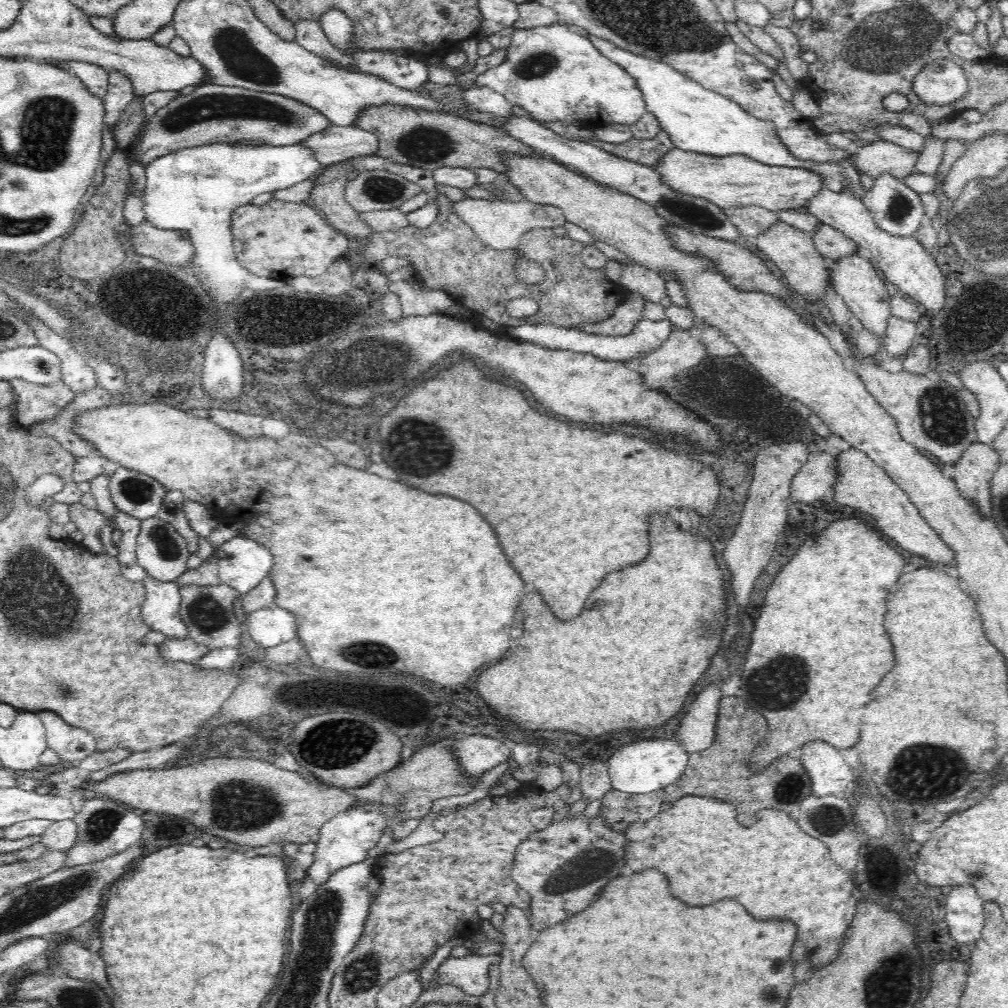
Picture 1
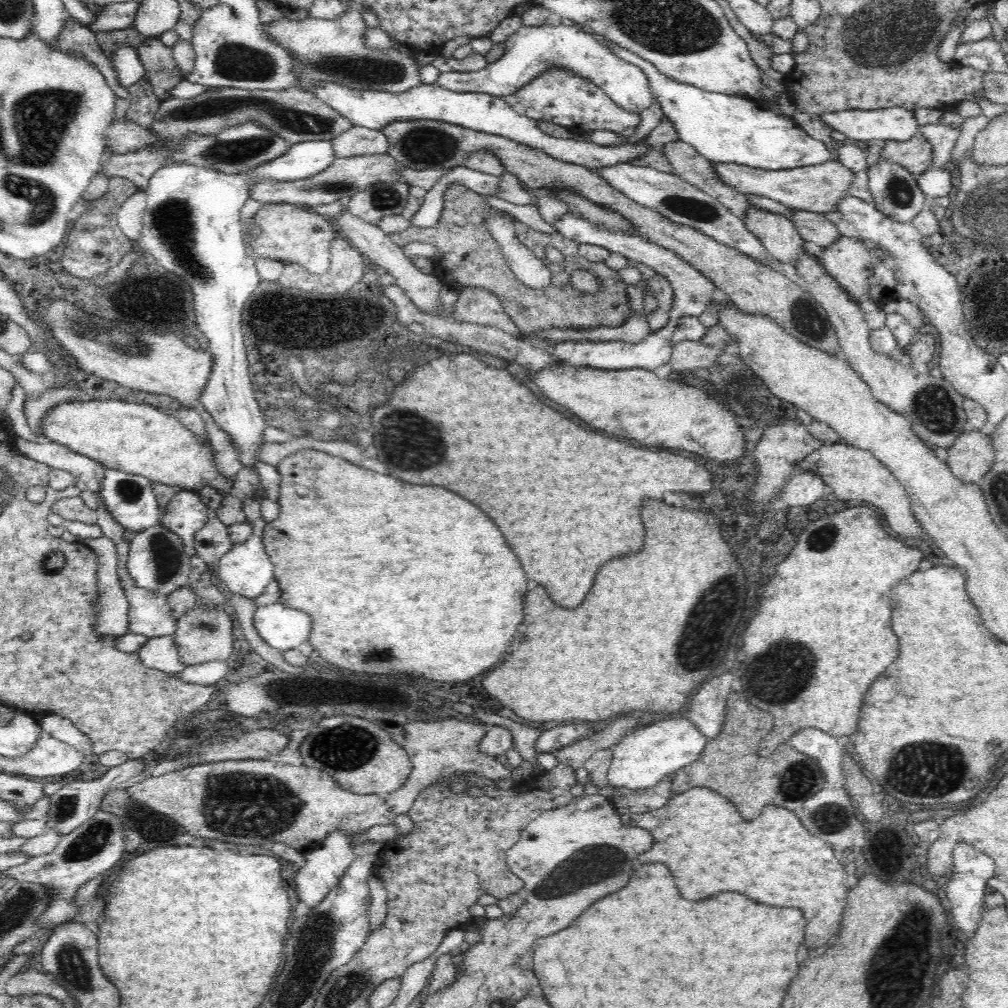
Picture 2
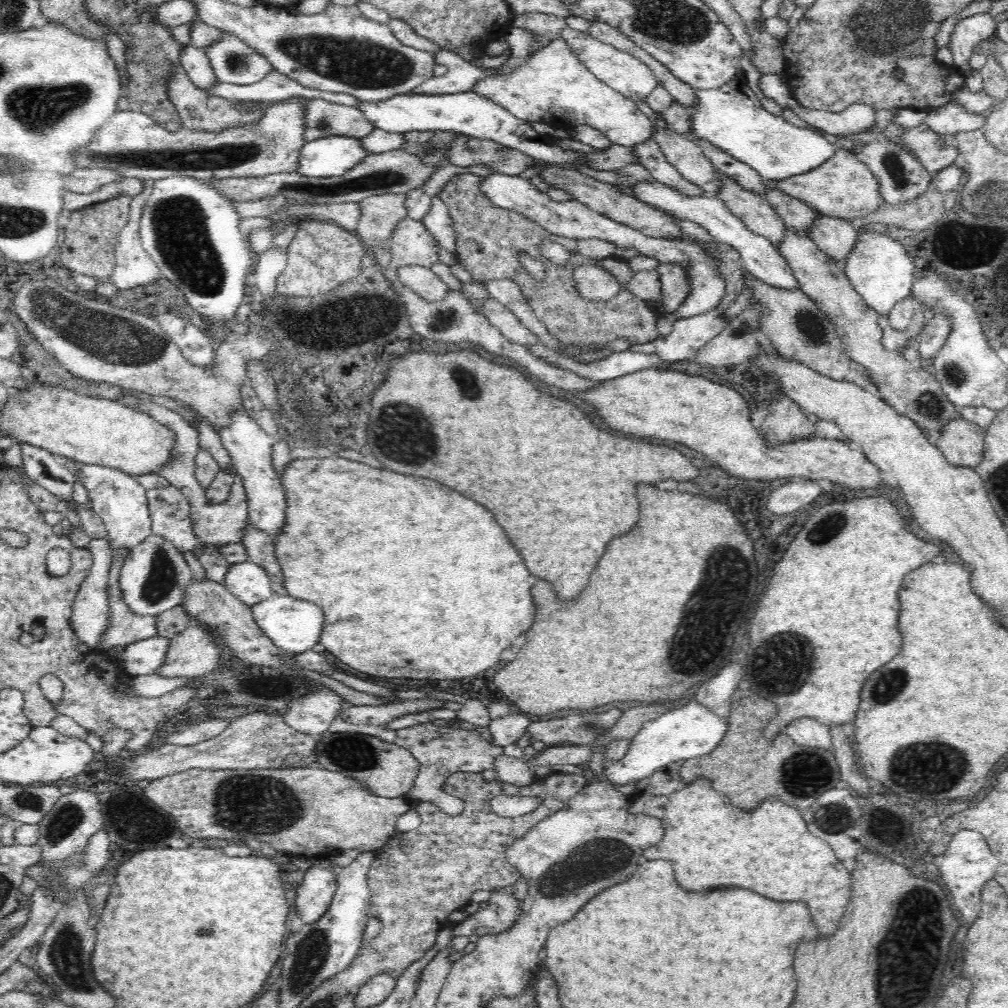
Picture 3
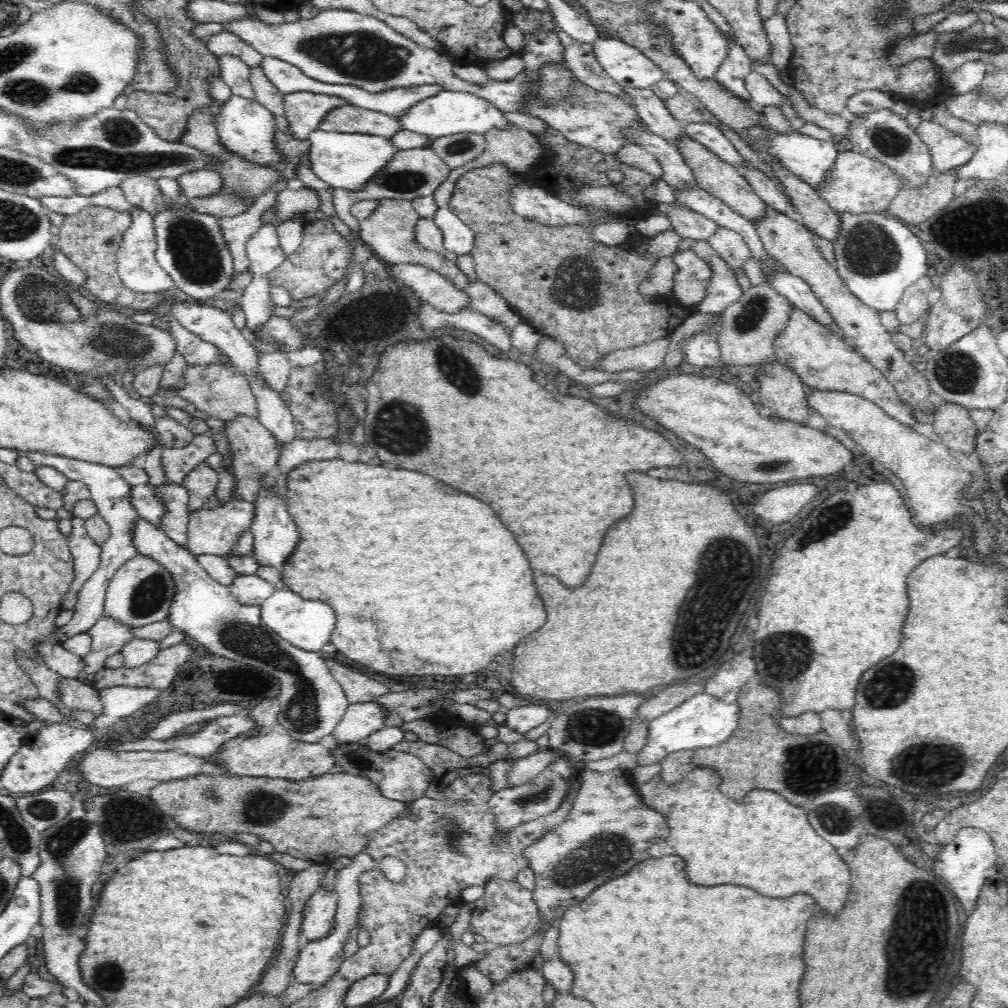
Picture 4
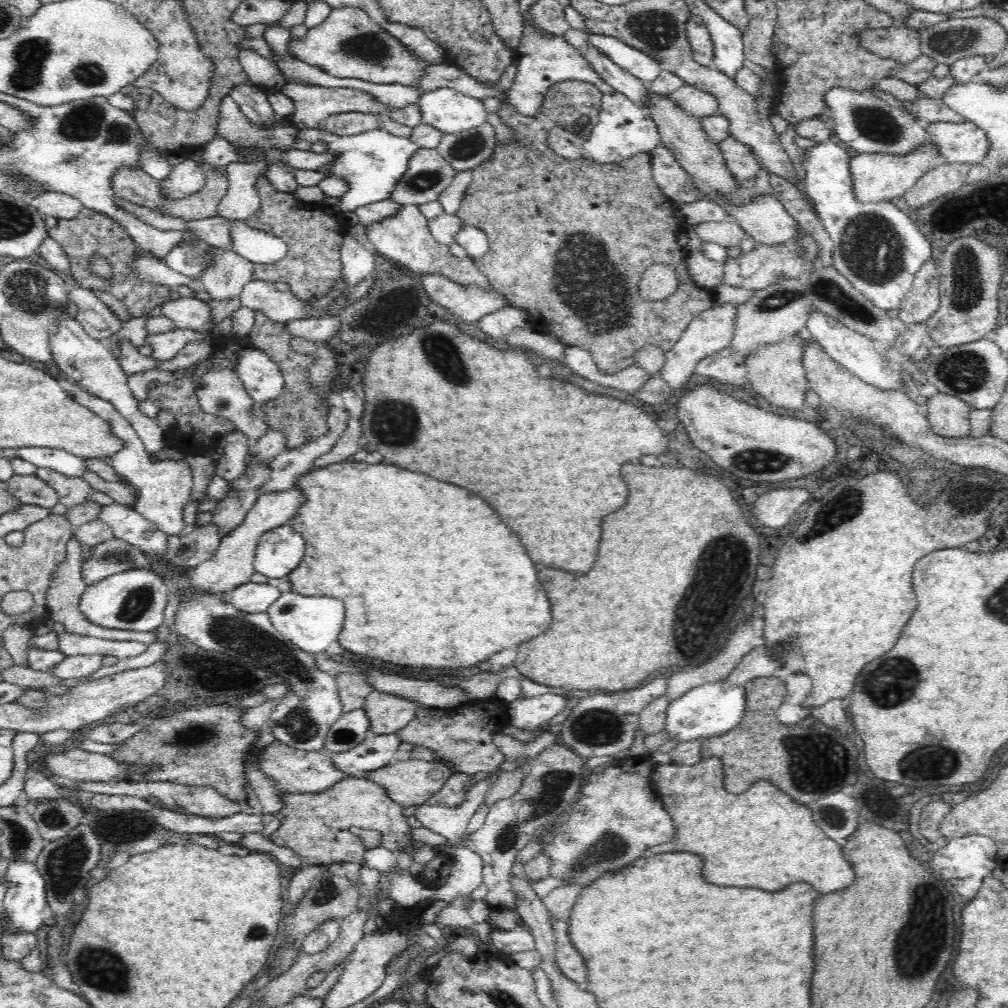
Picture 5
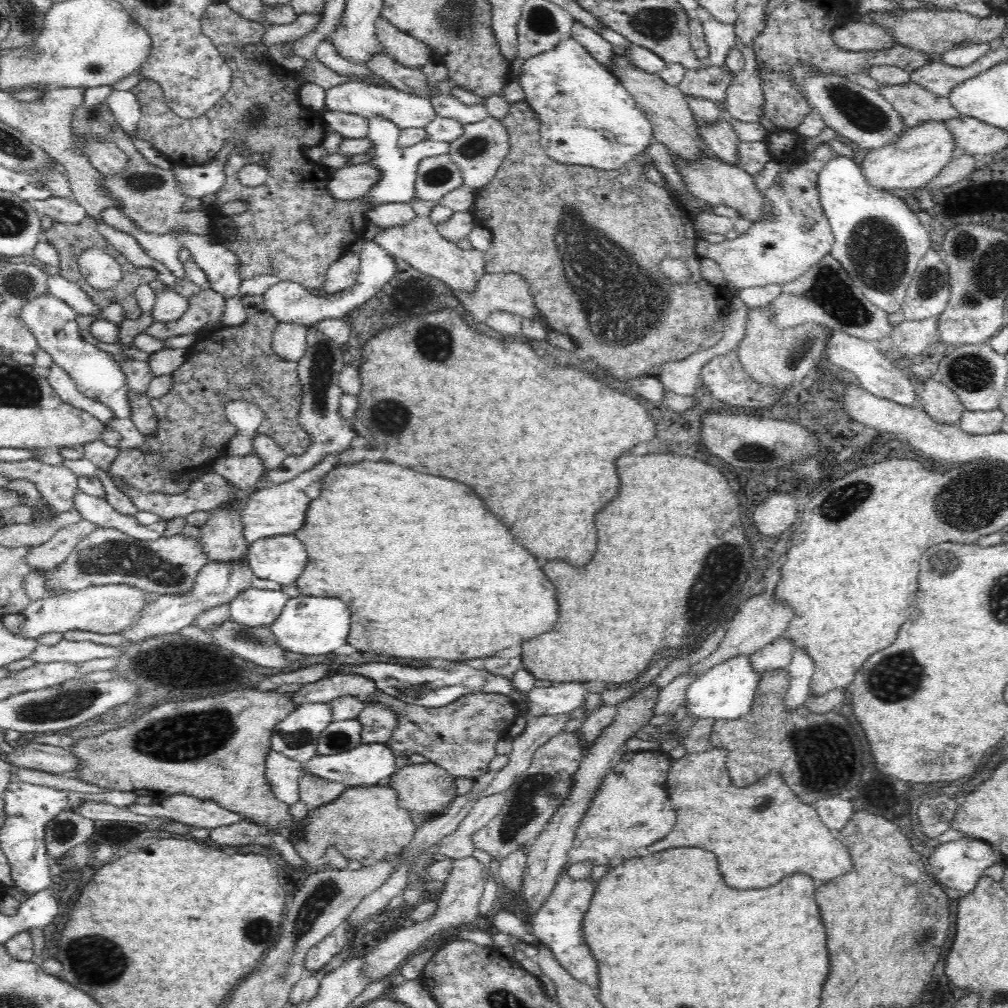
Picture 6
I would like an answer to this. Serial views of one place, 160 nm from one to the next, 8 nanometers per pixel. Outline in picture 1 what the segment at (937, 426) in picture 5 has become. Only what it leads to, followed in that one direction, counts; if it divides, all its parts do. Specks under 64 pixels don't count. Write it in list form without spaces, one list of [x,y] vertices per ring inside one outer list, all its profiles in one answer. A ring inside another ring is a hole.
[[[978,441],[966,448],[960,460],[954,464],[954,481],[960,494],[975,504],[981,516],[992,516],[990,484],[998,466],[1000,460],[992,445]]]

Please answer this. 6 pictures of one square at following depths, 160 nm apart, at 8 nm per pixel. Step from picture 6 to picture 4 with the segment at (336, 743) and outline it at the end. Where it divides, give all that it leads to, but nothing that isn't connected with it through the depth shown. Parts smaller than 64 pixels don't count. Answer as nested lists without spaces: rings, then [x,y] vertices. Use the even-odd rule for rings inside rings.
[[[378,701],[349,704],[332,735],[338,743],[362,742],[373,732],[384,728],[384,722],[386,707]]]

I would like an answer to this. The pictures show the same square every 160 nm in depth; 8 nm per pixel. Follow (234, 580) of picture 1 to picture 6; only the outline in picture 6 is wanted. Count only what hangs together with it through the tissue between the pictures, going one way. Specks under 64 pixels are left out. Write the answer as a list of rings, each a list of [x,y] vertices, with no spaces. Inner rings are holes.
[[[255,587],[240,592],[230,606],[230,617],[248,627],[271,626],[283,611],[289,596],[282,590],[263,590]]]

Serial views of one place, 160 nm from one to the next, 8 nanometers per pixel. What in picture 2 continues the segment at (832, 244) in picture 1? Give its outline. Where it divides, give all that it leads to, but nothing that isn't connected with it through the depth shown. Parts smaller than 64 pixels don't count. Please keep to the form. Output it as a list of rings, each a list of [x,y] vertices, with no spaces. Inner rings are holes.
[[[792,209],[792,223],[806,242],[814,242],[820,248],[832,246],[841,234],[838,227],[822,213]]]

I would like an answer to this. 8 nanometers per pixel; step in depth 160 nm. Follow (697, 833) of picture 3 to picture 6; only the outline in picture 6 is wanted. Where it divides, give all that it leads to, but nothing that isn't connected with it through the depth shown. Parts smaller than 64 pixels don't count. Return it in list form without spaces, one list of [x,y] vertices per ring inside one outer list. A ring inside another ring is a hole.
[[[712,748],[671,760],[667,791],[678,822],[666,838],[644,852],[651,854],[678,846],[710,850],[718,856],[720,874],[732,888],[768,888],[796,872],[830,882],[852,870],[846,846],[820,822],[816,808],[802,804],[792,794],[779,772],[768,772],[762,782],[748,788],[736,788],[728,778],[726,756],[728,749]]]

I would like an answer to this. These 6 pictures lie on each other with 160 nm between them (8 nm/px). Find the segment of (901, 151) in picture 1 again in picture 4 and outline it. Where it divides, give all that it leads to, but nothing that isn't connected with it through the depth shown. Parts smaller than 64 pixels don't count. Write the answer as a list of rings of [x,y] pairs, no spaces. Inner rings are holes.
[[[934,121],[920,122],[916,132],[929,146],[935,173],[944,173],[966,164],[977,149],[975,144],[972,146],[963,136],[958,136]]]

